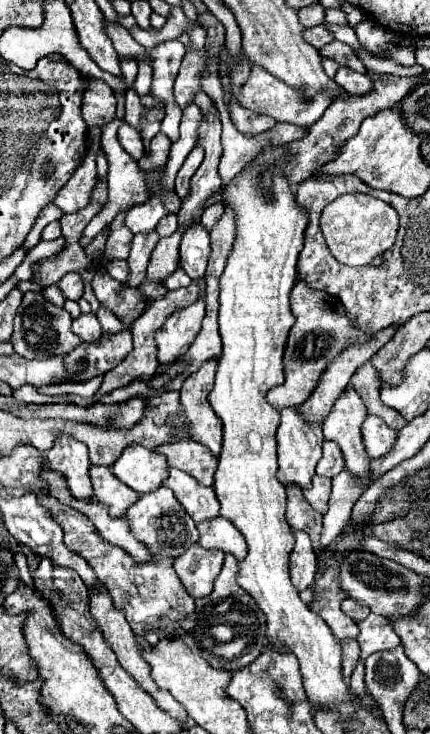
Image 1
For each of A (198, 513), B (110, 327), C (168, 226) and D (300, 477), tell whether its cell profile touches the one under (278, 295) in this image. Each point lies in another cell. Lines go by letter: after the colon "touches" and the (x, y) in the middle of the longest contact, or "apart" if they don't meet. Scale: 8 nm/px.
A: touches (217, 499)
B: apart
C: apart
D: touches (277, 452)

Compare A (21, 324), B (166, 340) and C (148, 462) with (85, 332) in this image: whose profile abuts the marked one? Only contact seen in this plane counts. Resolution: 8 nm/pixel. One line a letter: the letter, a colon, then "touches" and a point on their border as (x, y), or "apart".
A: touches (74, 332)
B: apart
C: apart

